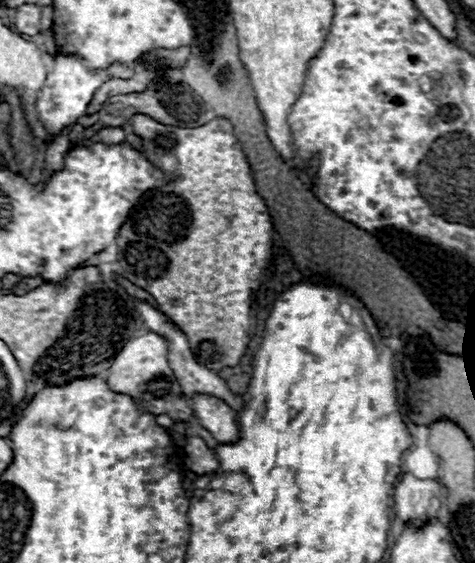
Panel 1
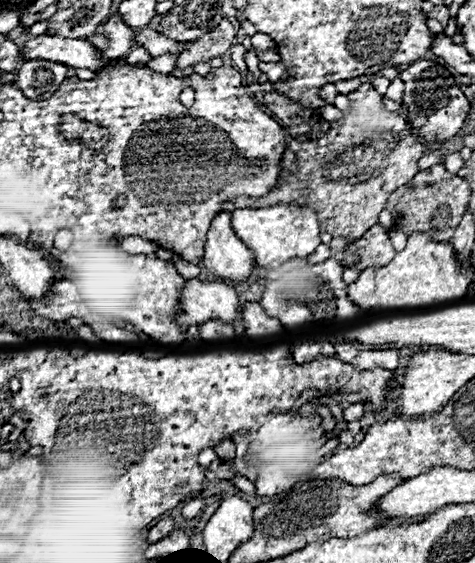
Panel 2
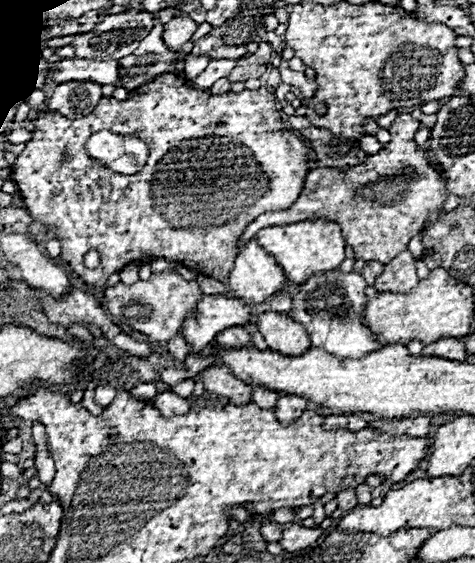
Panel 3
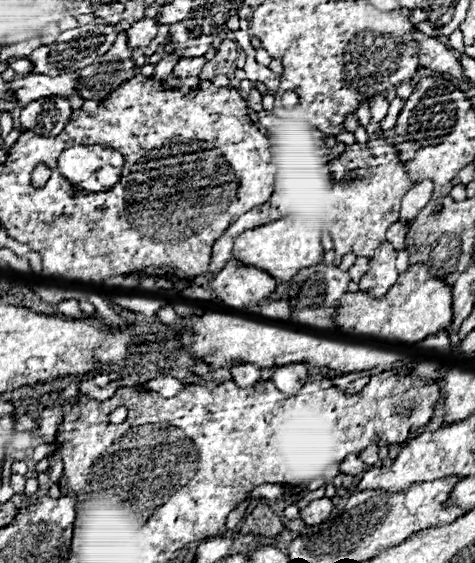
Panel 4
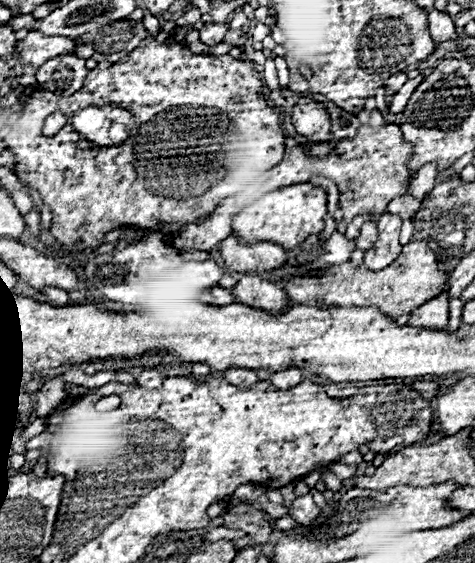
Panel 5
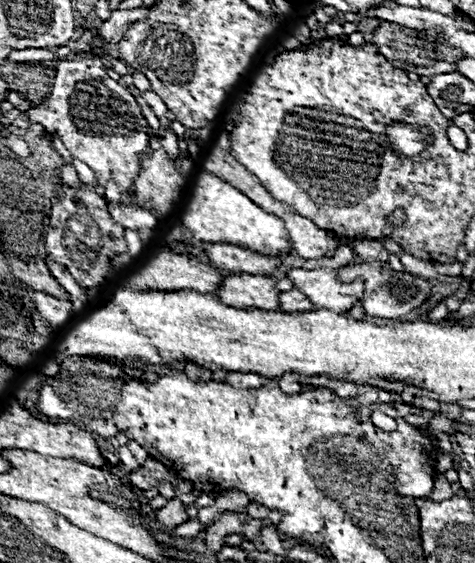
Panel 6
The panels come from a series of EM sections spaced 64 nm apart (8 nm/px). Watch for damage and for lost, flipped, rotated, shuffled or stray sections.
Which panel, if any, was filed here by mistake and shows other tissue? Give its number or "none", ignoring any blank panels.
1

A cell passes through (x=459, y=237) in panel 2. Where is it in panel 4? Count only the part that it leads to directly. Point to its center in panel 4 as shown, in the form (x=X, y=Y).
(x=465, y=291)

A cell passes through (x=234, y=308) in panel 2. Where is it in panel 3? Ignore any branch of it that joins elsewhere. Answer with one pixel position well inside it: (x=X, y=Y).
(x=216, y=313)

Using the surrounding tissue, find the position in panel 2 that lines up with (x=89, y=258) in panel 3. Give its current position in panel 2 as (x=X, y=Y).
(x=61, y=241)

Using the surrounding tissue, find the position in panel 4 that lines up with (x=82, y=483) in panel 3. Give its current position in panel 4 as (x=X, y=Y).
(x=92, y=471)

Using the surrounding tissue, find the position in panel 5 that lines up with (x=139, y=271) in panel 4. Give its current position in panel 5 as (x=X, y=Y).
(x=145, y=225)

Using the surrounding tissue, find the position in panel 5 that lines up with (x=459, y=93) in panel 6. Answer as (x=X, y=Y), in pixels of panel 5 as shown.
(x=57, y=76)

